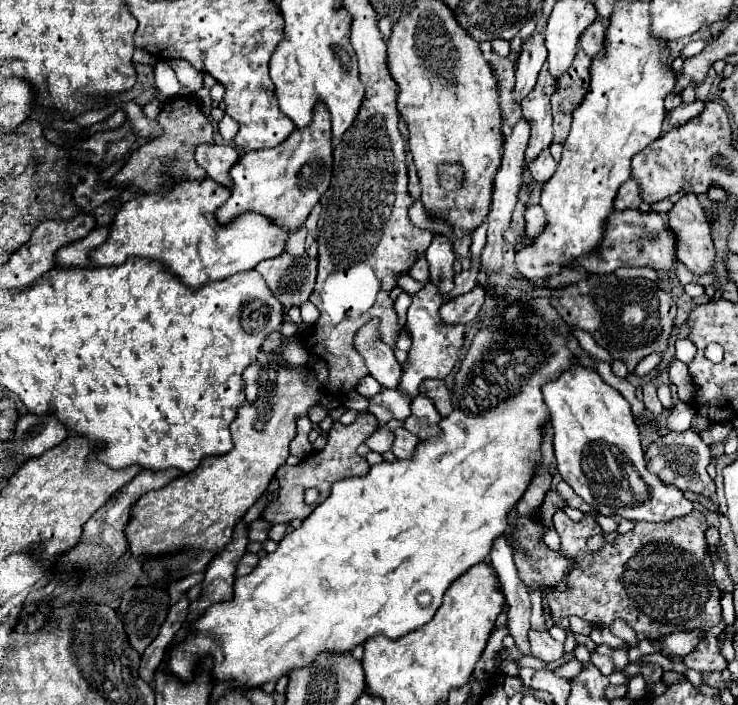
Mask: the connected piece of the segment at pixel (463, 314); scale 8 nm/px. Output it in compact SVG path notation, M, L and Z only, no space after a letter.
M476 286L472 292L456 296L452 300L448 300L442 308L440 308L440 320L444 324L468 324L470 320L476 318L482 302L484 302L484 294L486 290L482 286Z

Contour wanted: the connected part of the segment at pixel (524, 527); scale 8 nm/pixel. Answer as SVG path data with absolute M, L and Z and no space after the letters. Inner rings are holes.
M548 492L544 498L544 504L540 508L540 516L538 520L530 520L530 518L518 518L518 528L508 536L510 544L514 546L514 562L518 566L520 578L524 580L524 584L534 590L534 588L552 588L556 584L562 582L564 574L572 568L572 562L568 562L568 558L564 558L562 552L552 552L544 542L542 542L542 534L548 530L548 526L552 526L552 514L558 508L564 508L564 500L558 496L558 492Z

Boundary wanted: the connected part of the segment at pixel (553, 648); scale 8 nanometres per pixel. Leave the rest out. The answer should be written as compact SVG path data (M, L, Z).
M530 632L530 646L532 656L540 658L542 662L556 662L564 656L564 644L556 642L548 632Z

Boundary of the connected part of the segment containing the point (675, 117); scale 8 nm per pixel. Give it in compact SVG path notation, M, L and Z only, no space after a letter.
M700 100L694 102L694 104L680 104L678 108L666 112L666 120L668 120L672 126L680 126L680 124L684 124L686 120L694 118L698 112L702 112L702 108L704 108L704 102L700 102Z

